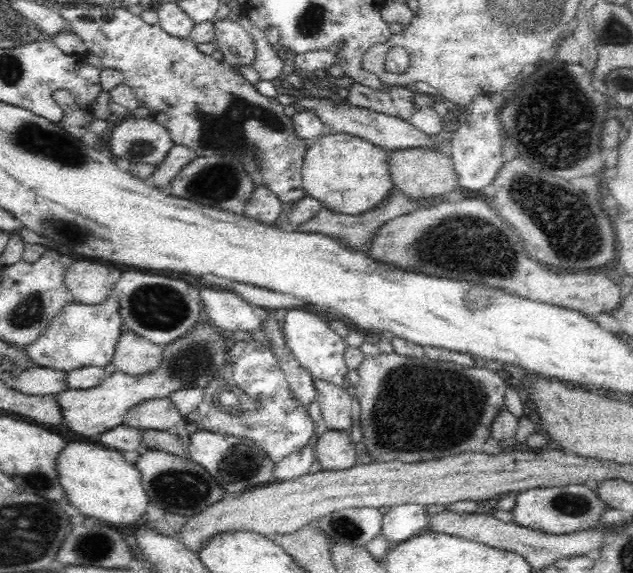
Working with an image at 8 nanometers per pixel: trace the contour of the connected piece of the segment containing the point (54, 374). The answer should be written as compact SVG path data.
M23 368L17 378L16 390L30 396L57 395L66 389L67 372L53 368Z

